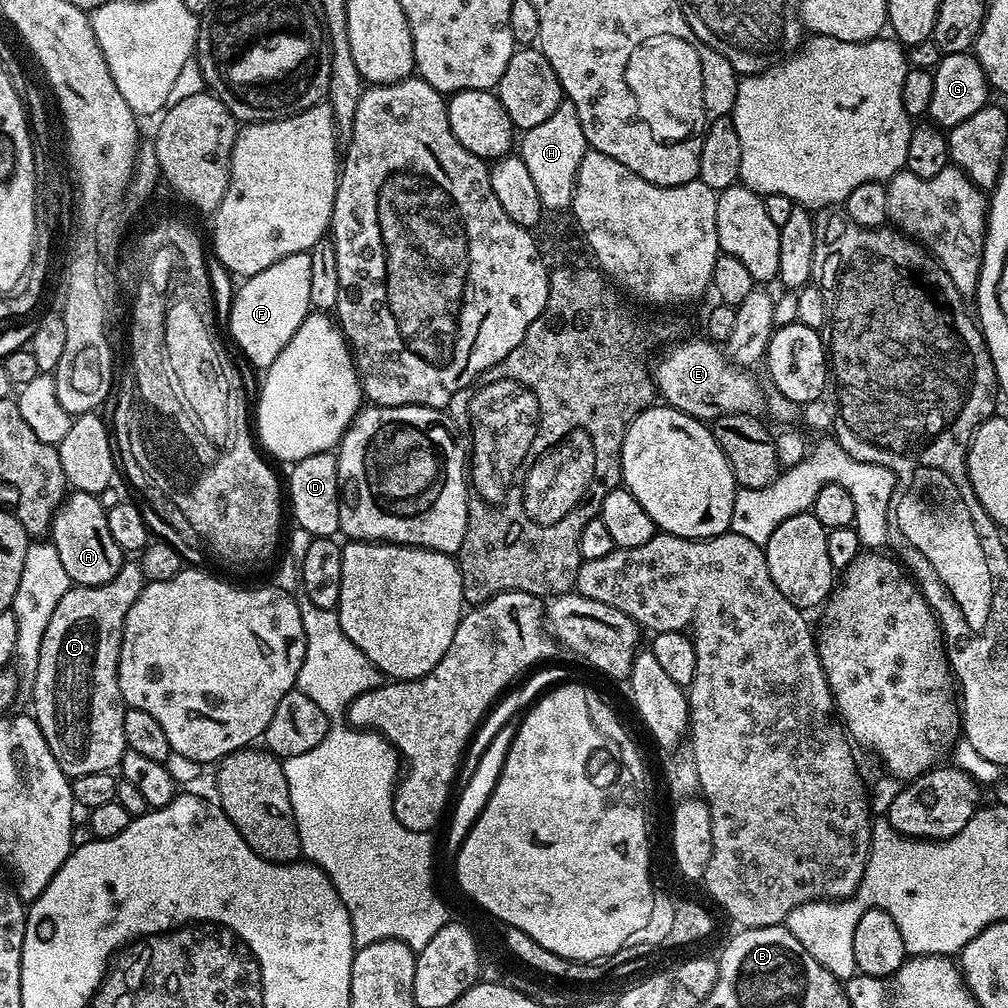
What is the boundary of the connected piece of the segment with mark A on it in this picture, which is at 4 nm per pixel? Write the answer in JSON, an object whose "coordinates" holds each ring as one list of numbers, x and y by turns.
{"coordinates":[[73,491,65,495,64,503,56,509,50,539,58,550,58,558,62,558,62,566,66,566,66,574,73,585,98,586,110,582,125,564,125,553,120,551,118,542,114,542,110,526,106,526,107,517,107,511,99,504,98,496,85,492]]}

